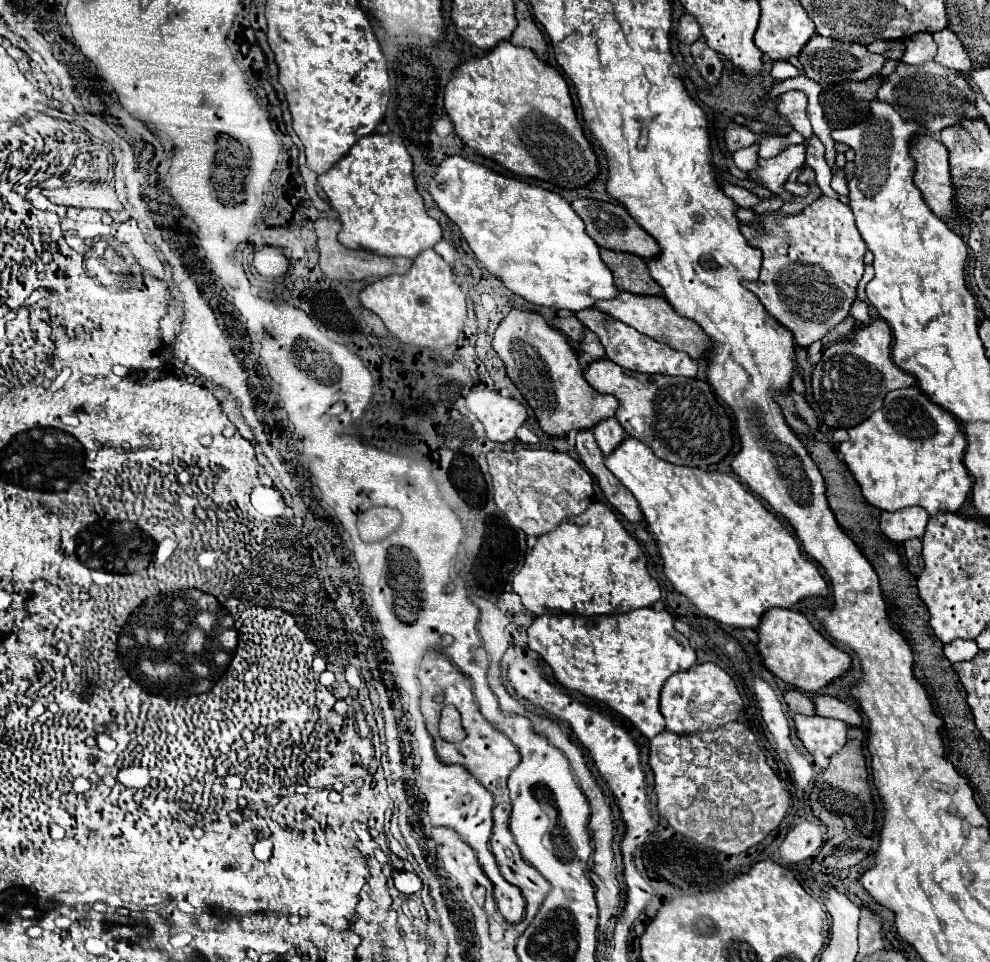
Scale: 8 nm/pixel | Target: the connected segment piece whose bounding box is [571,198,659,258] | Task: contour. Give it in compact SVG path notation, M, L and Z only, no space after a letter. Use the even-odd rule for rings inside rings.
M577 198L573 200L573 210L581 216L585 222L587 234L603 248L617 250L617 252L631 252L641 258L653 258L657 254L657 242L627 214L627 210L619 204L603 202L603 200L593 200L593 198Z

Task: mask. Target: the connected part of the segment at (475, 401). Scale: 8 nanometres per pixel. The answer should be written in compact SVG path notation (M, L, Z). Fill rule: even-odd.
M489 390L469 394L467 408L483 422L487 438L495 442L515 440L519 426L527 418L523 404Z

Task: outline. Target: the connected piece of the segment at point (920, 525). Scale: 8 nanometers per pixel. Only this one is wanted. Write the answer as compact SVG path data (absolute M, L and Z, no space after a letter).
M921 506L903 508L897 512L881 512L881 530L893 542L923 538L929 514Z

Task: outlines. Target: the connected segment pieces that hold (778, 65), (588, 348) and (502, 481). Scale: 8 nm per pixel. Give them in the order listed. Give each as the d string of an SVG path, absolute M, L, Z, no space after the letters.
M779 60L779 62L775 62L775 64L773 64L771 74L773 74L773 78L777 78L777 80L785 80L785 78L799 76L799 74L801 74L801 70L799 70L799 68L795 68L793 64L789 64L787 60Z
M585 328L583 332L585 332L585 338L581 340L581 350L587 352L593 360L603 358L603 356L605 356L605 348L603 348L603 344L599 342L597 334L593 334L589 328Z
M491 450L487 454L489 472L495 488L495 504L507 520L529 536L543 536L555 530L563 520L585 512L595 502L595 484L591 474L569 454L553 450Z

